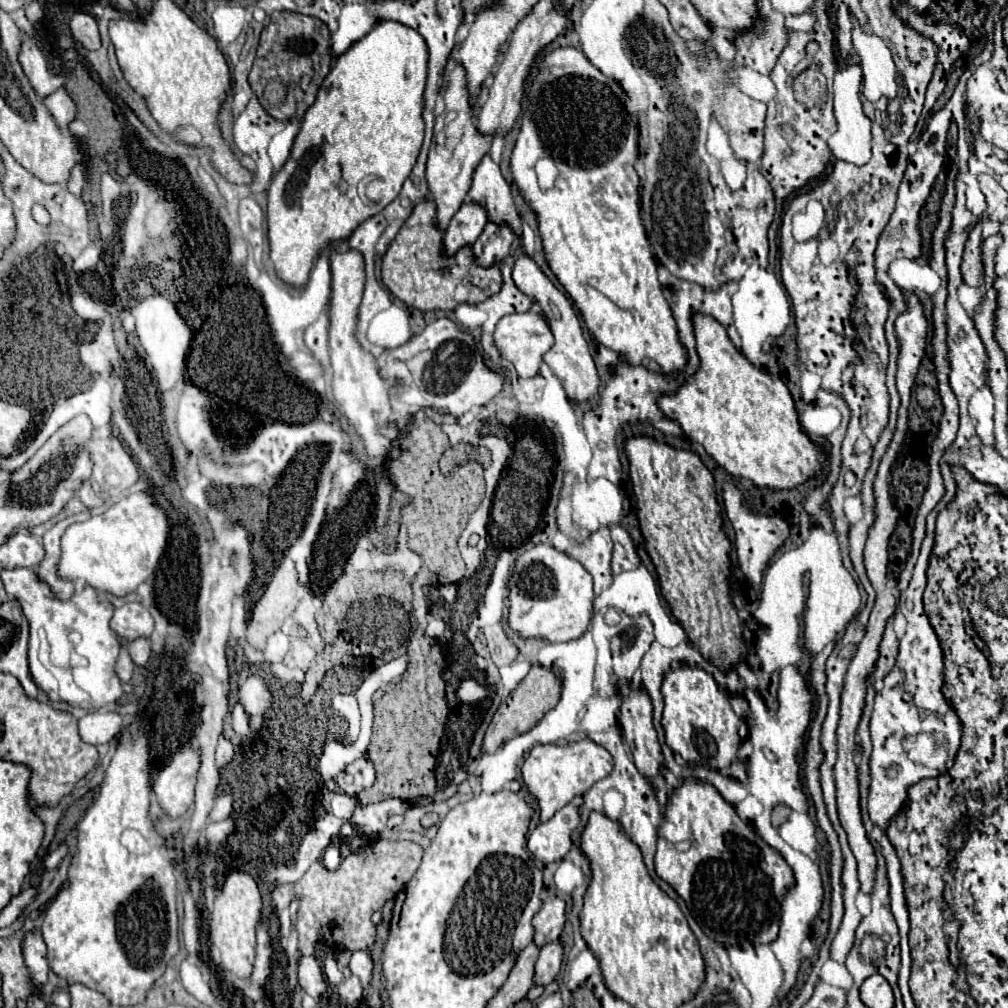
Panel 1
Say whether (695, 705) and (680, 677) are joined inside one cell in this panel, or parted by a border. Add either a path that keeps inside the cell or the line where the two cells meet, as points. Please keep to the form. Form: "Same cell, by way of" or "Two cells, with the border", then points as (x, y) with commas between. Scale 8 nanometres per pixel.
Same cell, by way of (688, 697)

